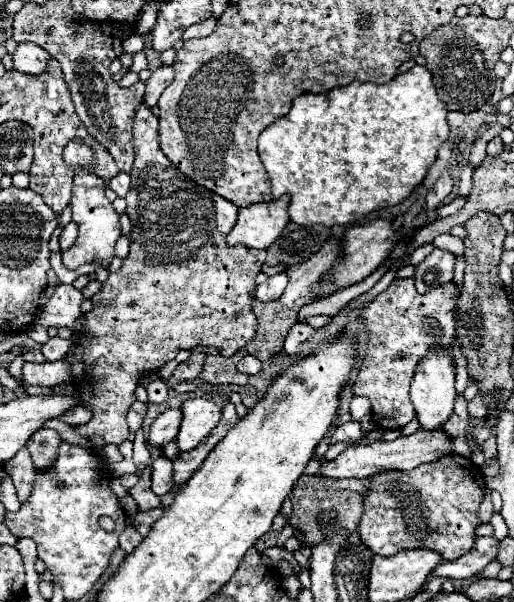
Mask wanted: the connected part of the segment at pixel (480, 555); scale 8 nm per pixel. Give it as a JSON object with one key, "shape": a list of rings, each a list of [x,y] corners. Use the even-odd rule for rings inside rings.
{"shape":[[[494,536],[476,538],[474,548],[452,562],[442,562],[432,574],[428,574],[428,580],[432,578],[448,578],[448,580],[462,580],[478,574],[486,564],[490,564],[498,554],[498,540]]]}

